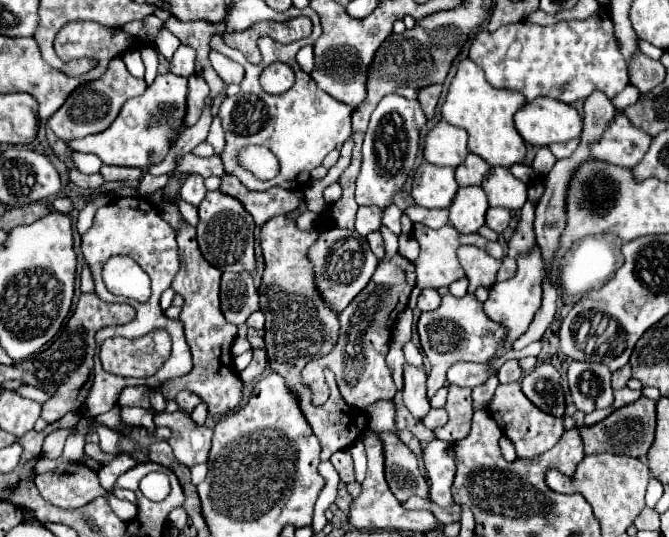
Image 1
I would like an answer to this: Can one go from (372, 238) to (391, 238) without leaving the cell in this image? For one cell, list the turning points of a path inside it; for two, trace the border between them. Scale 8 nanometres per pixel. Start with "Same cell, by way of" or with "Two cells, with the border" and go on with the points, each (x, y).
Two cells, with the border (380, 231), (381, 235), (383, 236), (385, 248), (385, 254), (383, 255), (383, 257)

